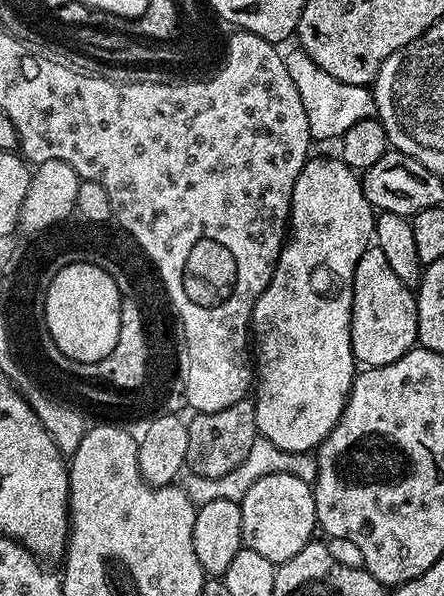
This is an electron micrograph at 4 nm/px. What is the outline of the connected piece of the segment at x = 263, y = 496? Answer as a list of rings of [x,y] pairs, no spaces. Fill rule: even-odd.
[[[273,473],[264,475],[248,487],[248,491],[241,499],[242,507],[242,544],[245,548],[264,555],[274,566],[283,565],[292,555],[304,551],[304,547],[315,536],[318,516],[314,502],[314,490],[311,482],[300,479],[291,473]]]

